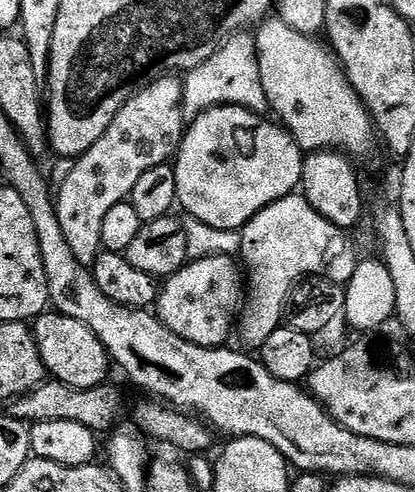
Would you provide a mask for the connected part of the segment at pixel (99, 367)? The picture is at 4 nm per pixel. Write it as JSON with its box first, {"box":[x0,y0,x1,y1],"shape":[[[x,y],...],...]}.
{"box":[34,312,110,388],"shape":[[[45,312],[35,319],[34,333],[45,371],[55,381],[74,388],[105,385],[107,378],[104,377],[110,367],[108,349],[98,336],[94,336],[94,332],[90,332],[90,328],[86,328],[86,324],[82,324],[82,320],[74,320],[65,314]]]}

